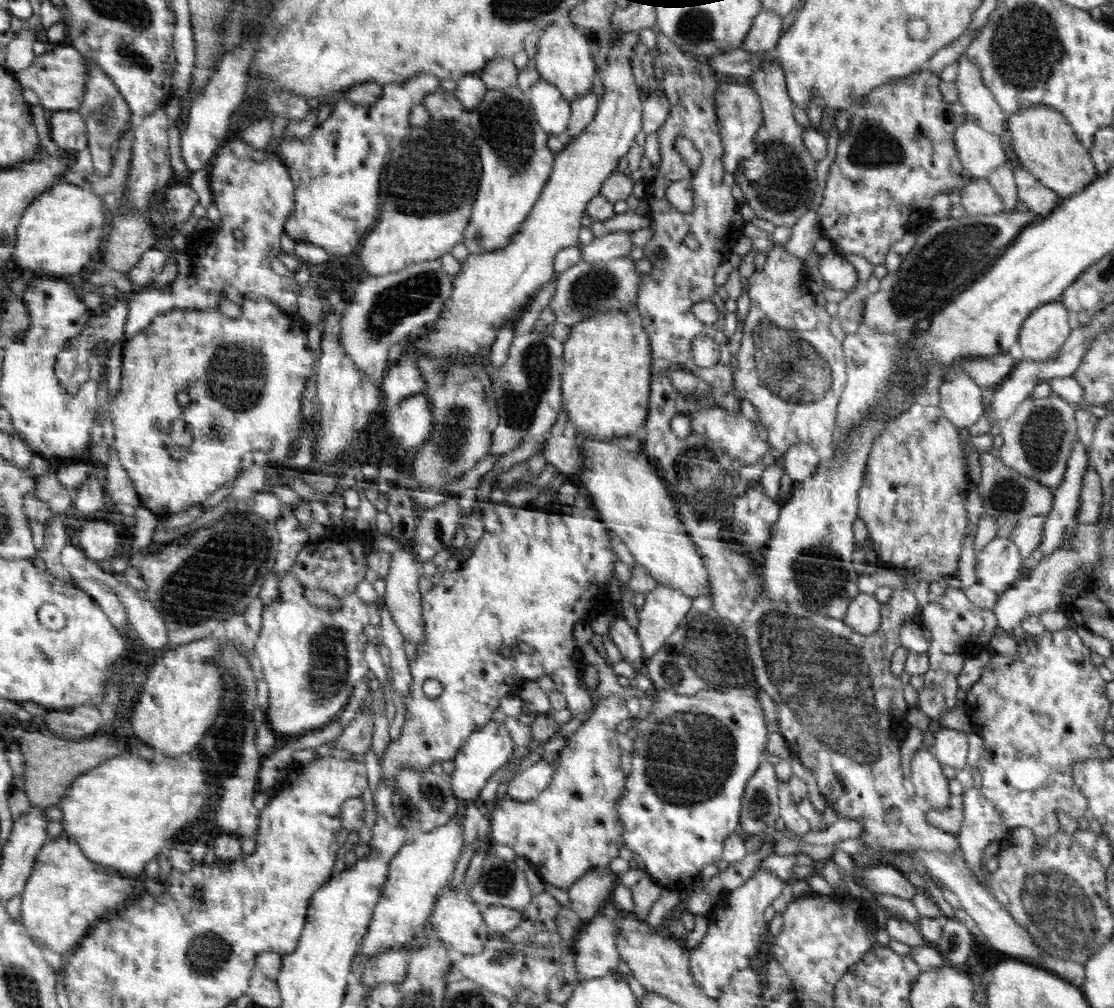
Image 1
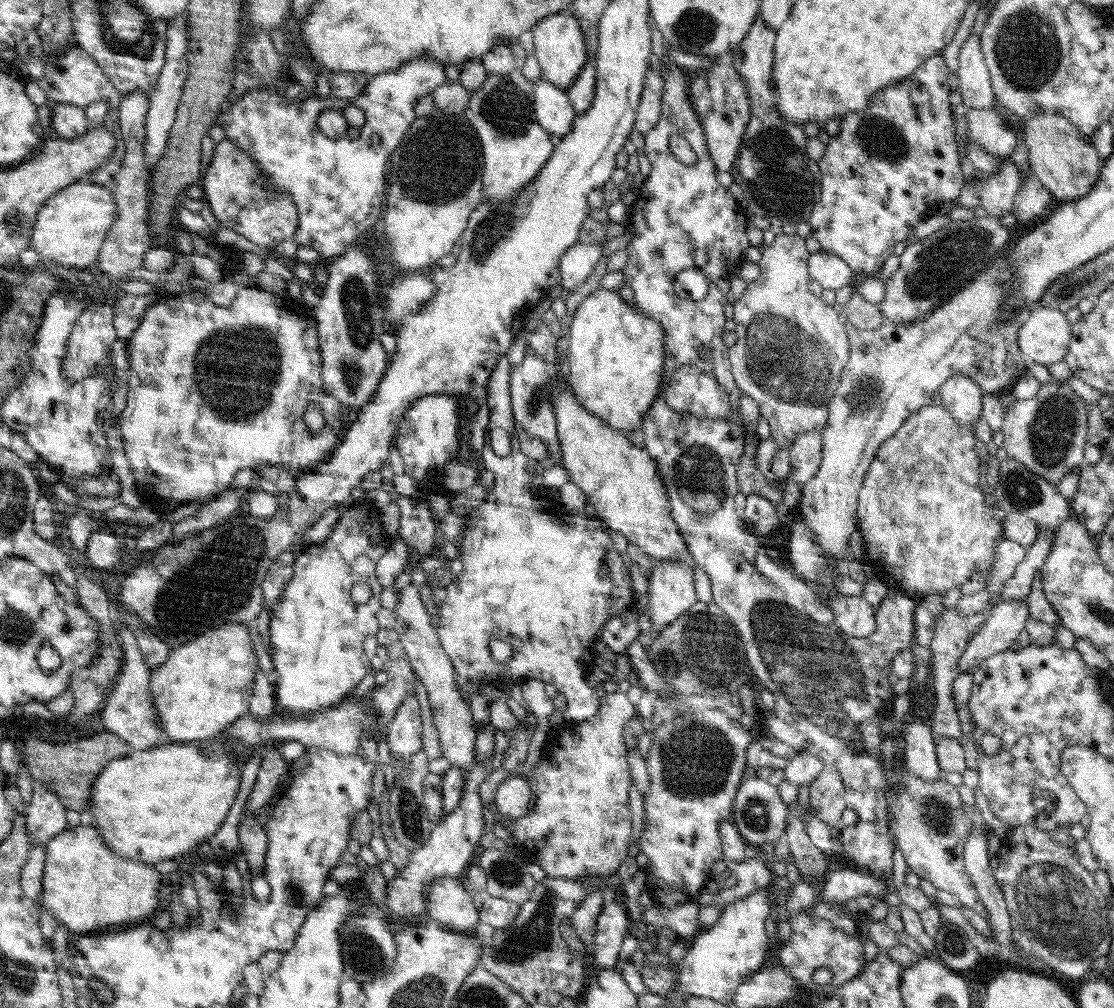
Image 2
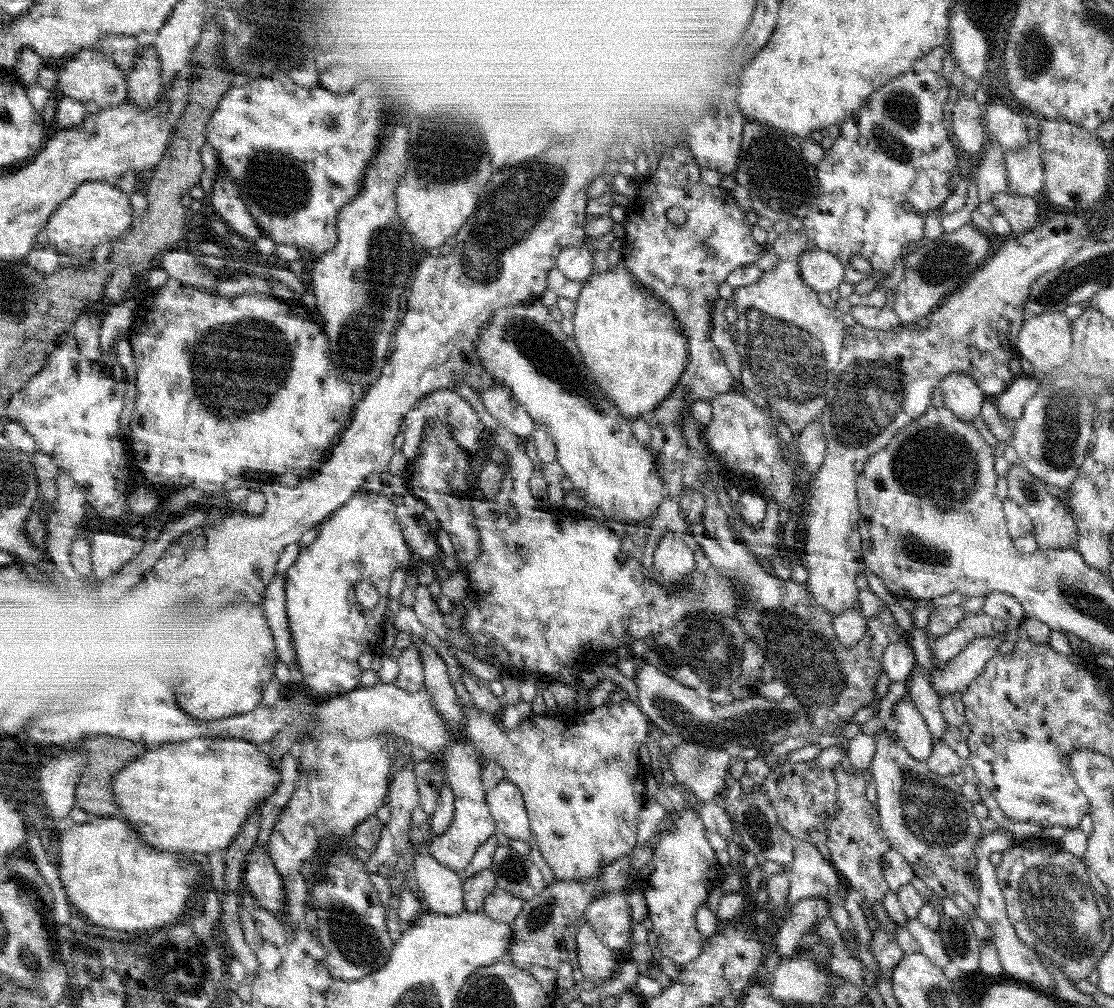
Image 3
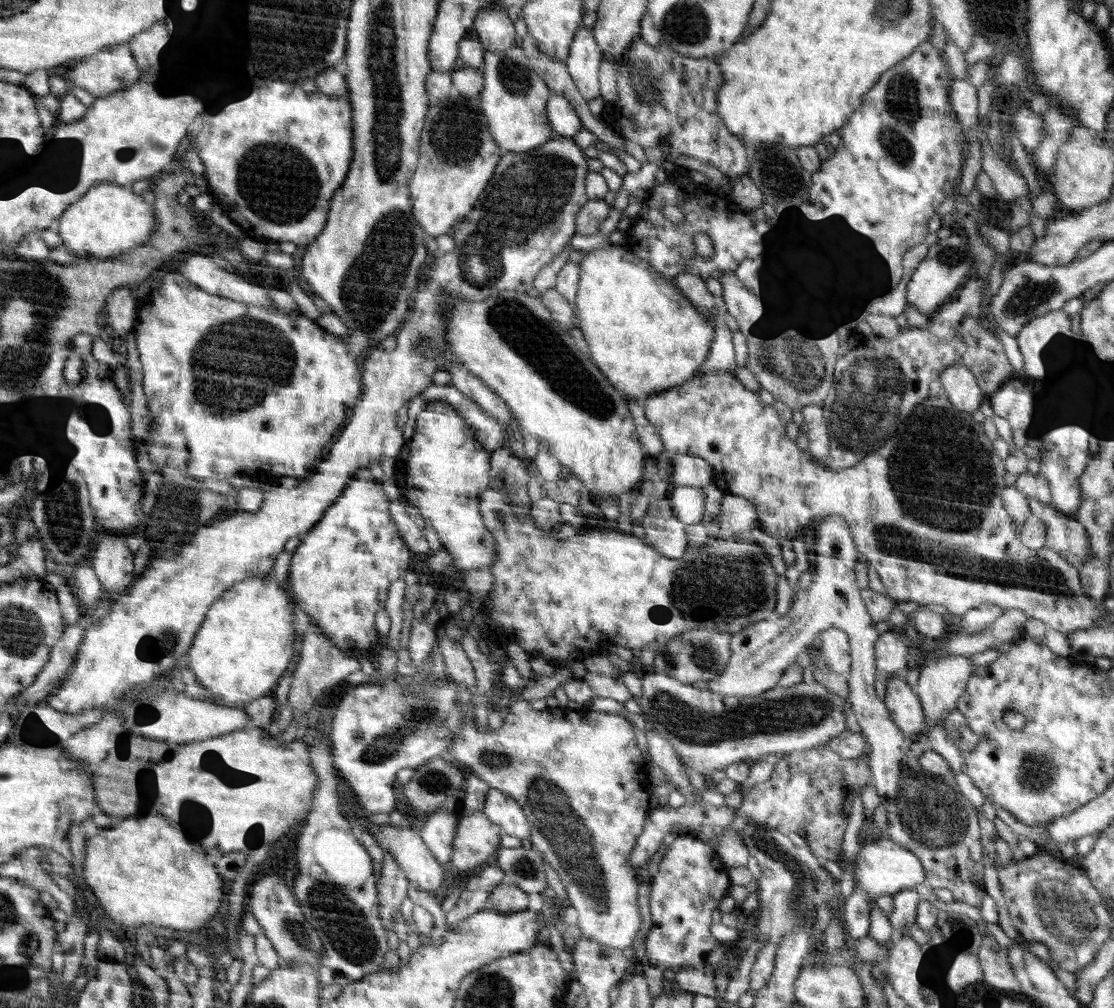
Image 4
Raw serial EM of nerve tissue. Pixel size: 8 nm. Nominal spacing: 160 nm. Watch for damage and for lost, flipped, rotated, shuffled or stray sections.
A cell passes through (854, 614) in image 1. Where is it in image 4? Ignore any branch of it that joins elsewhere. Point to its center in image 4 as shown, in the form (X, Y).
(835, 646)

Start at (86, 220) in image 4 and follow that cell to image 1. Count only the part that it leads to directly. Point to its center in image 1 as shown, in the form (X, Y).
(60, 233)

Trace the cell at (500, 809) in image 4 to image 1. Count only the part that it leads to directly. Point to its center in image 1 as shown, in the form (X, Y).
(527, 785)

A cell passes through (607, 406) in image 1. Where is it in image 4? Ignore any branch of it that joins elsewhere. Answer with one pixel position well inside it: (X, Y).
(642, 342)

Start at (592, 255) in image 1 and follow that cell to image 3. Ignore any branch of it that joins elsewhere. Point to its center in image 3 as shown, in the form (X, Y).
(576, 263)

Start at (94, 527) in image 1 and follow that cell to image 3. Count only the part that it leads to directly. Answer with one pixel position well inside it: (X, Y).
(110, 553)

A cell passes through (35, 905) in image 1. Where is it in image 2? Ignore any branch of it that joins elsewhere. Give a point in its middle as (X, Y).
(86, 886)

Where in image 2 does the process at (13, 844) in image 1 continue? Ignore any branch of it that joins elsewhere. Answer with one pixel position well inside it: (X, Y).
(46, 819)

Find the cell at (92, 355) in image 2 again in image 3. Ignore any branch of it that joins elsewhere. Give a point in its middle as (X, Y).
(86, 331)

